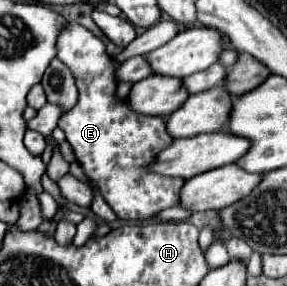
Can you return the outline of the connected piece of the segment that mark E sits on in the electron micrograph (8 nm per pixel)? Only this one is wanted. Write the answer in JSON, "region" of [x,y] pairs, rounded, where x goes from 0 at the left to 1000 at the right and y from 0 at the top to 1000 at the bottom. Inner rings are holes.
{"region":[[[226,77],[199,133],[199,203],[226,217],[268,273],[275,350],[206,420],[233,497],[261,524],[303,629],[338,650],[345,678],[422,769],[519,769],[554,734],[624,713],[631,622],[568,622],[512,608],[512,580],[540,566],[540,538],[603,490],[575,462],[568,413],[470,399],[436,357],[401,350],[401,217],[366,182],[345,133],[268,77]]]}

